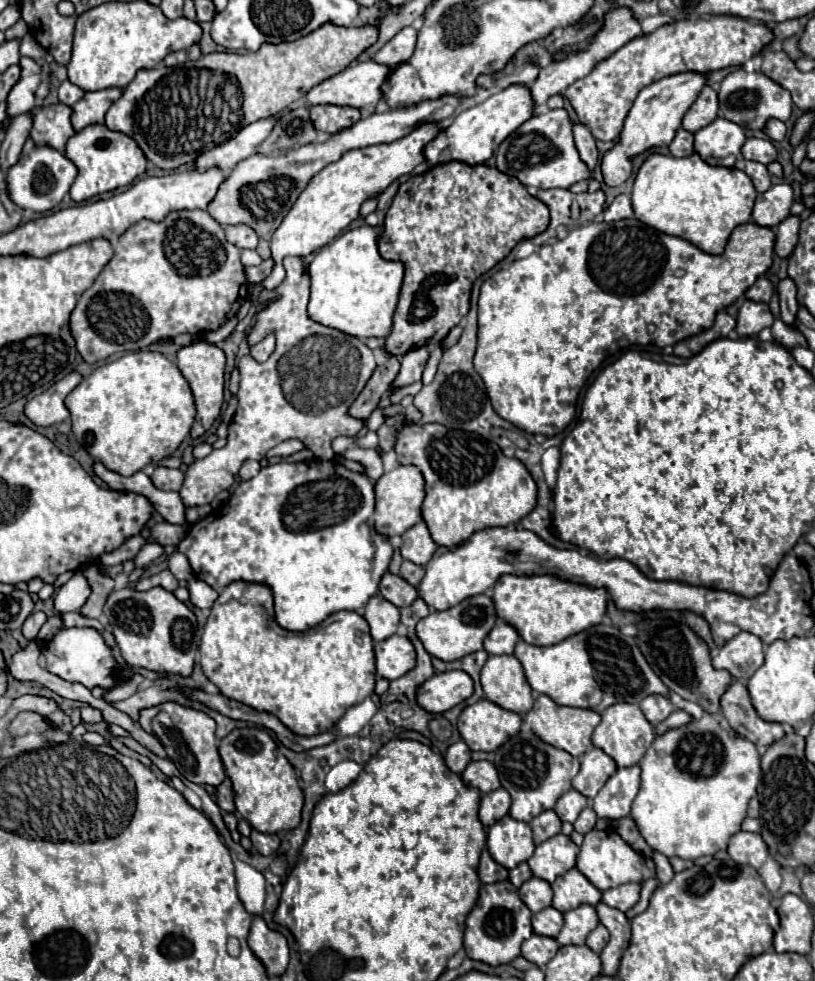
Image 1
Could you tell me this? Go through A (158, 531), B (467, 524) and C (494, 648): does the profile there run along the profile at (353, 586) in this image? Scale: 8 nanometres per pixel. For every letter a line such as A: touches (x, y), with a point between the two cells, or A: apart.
A: touches (183, 537)
B: apart
C: apart

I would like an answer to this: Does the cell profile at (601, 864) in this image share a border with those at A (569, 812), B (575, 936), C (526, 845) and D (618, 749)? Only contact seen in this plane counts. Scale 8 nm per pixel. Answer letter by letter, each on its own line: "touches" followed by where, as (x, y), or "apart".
A: apart
B: apart
C: apart
D: apart

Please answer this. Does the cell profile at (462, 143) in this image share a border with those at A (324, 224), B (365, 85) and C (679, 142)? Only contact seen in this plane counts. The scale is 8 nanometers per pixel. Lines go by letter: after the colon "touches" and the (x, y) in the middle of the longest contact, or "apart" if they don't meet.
A: touches (430, 142)
B: apart
C: apart

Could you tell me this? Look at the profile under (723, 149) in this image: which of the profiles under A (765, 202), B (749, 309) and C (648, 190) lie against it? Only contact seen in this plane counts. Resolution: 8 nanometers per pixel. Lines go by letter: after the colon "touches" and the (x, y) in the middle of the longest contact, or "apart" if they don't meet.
A: apart
B: apart
C: touches (711, 163)

